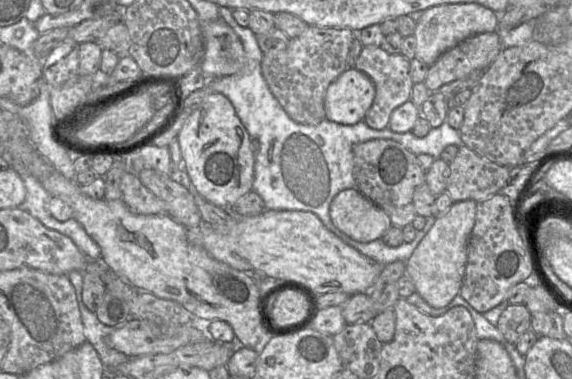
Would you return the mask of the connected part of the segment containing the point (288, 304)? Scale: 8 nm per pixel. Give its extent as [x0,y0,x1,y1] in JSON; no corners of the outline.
[269,290,307,329]

